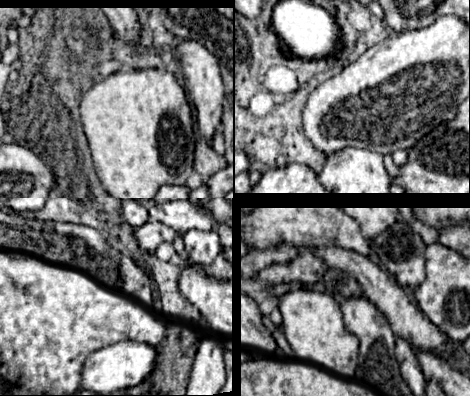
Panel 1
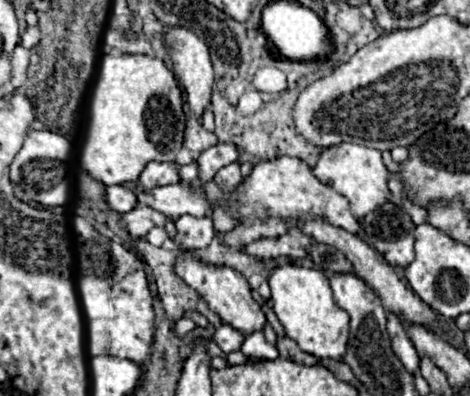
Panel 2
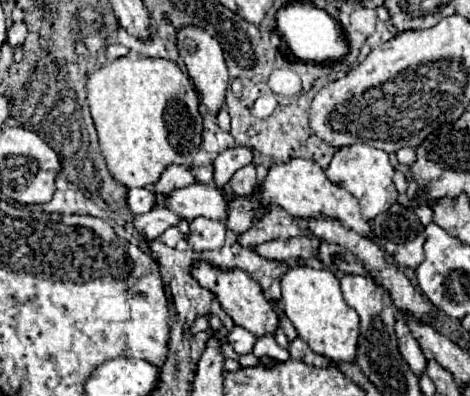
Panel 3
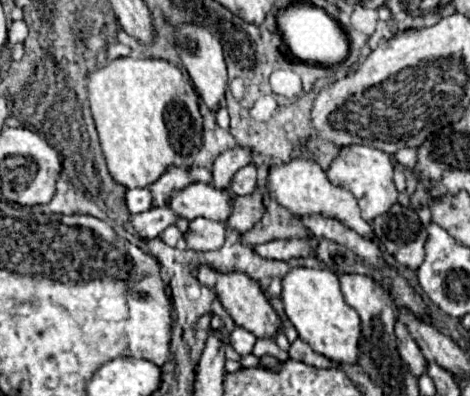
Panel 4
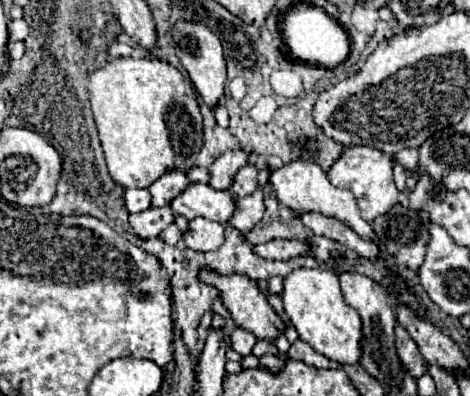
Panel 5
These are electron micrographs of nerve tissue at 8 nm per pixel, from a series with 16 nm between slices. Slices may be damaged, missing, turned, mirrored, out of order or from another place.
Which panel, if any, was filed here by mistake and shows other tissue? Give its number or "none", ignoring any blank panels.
none

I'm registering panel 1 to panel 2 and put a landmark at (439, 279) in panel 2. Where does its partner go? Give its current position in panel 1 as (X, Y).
(449, 300)

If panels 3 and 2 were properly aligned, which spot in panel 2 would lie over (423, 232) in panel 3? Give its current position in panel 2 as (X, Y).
(414, 231)

